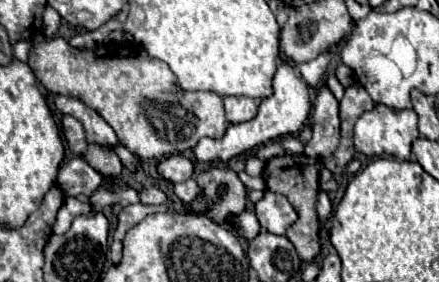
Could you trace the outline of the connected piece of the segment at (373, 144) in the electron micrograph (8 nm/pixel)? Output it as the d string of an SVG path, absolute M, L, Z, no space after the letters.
M377 105L377 109L363 113L355 123L355 149L367 157L397 157L397 159L411 159L411 143L419 137L417 131L417 113L413 109L397 111L385 105Z

